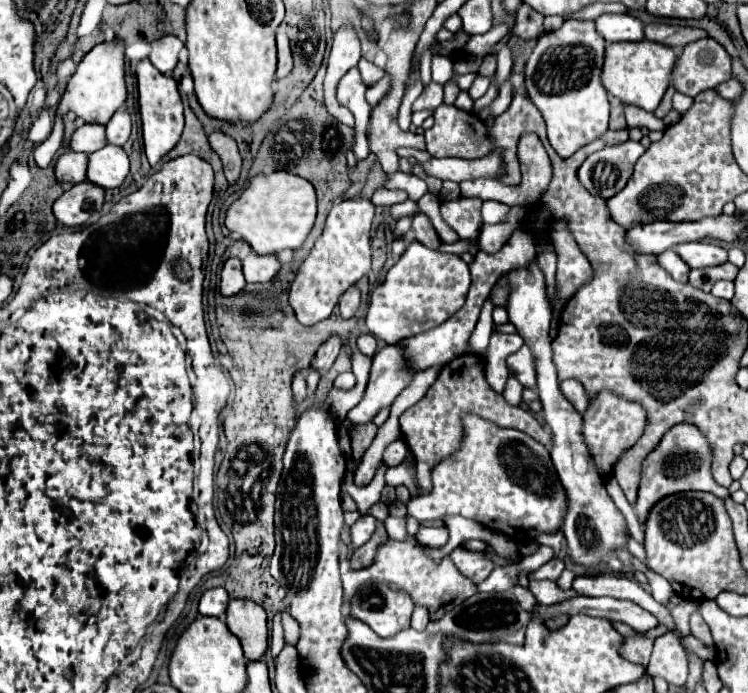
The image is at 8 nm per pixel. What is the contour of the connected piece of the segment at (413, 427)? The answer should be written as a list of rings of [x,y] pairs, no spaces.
[[[465,354],[449,362],[435,384],[429,388],[423,400],[419,400],[415,406],[407,408],[403,416],[399,418],[401,422],[401,434],[407,446],[415,446],[415,460],[417,460],[417,478],[419,484],[427,484],[427,490],[431,490],[431,468],[453,454],[459,444],[461,444],[461,414],[463,412],[473,412],[485,420],[491,420],[503,428],[517,428],[527,432],[531,430],[531,436],[537,438],[541,444],[551,448],[551,436],[543,430],[537,420],[528,410],[519,406],[511,406],[505,402],[505,398],[497,392],[491,390],[491,386],[485,380],[485,370],[483,362],[475,354]]]

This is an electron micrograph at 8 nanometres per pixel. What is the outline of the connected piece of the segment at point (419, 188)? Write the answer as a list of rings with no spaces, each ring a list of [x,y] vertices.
[[[399,171],[387,177],[384,187],[391,190],[403,189],[408,193],[408,197],[416,202],[428,192],[428,186],[423,179]]]

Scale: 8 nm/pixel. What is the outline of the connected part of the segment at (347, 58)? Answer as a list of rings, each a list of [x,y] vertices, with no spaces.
[[[343,26],[339,32],[335,32],[333,38],[333,48],[327,60],[327,74],[323,82],[323,92],[325,92],[325,108],[327,112],[339,120],[341,124],[353,126],[353,114],[349,108],[339,104],[337,100],[337,84],[339,80],[357,66],[361,60],[361,46],[357,40],[357,34],[351,26]]]

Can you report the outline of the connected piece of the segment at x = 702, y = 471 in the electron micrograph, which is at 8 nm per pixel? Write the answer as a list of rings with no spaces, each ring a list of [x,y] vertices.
[[[679,424],[665,434],[659,448],[653,450],[651,456],[643,462],[639,496],[637,496],[637,502],[635,502],[635,512],[639,516],[641,526],[645,524],[653,504],[659,502],[663,496],[671,496],[675,492],[689,492],[689,490],[711,492],[719,498],[725,498],[729,494],[727,488],[721,488],[711,478],[711,450],[709,450],[709,444],[707,444],[705,436],[689,424]]]

